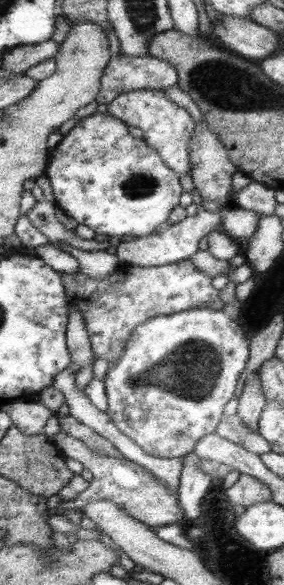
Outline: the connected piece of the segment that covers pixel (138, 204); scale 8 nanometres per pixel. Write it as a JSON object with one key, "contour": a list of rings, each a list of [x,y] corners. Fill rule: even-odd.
{"contour":[[[95,112],[80,119],[62,137],[50,153],[46,174],[52,185],[55,203],[80,225],[87,225],[95,233],[112,237],[133,235],[136,238],[154,234],[154,229],[168,222],[172,211],[181,205],[185,192],[181,175],[162,159],[160,152],[144,139],[130,135],[128,124],[110,112]]]}

